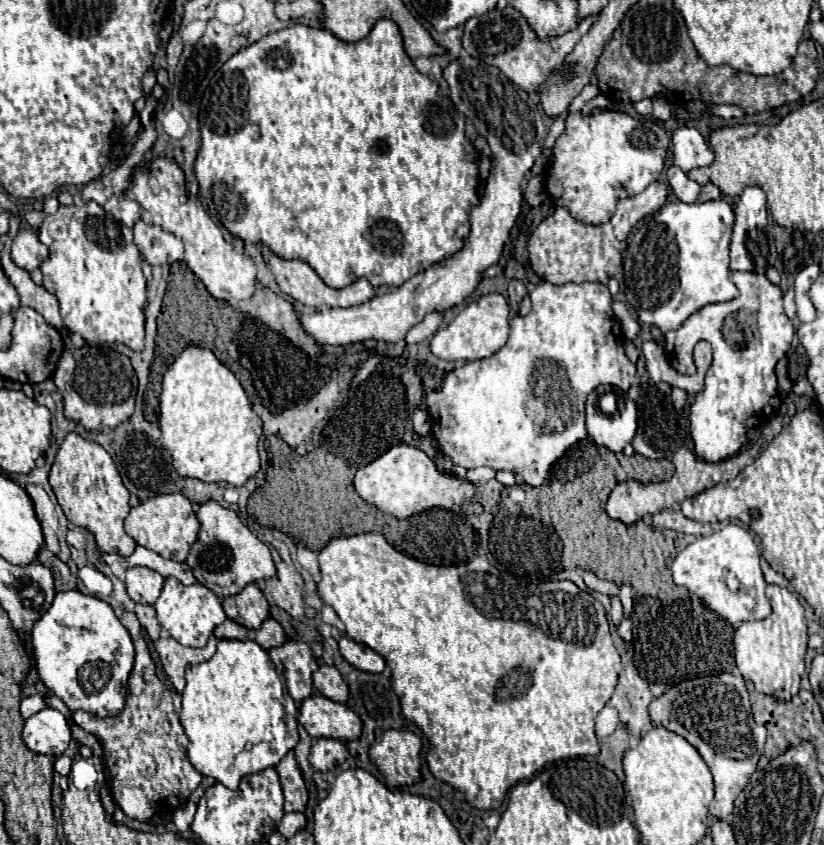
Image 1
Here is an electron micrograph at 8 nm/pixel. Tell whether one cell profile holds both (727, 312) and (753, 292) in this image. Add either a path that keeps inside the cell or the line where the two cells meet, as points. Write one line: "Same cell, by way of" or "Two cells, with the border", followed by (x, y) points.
Same cell, by way of (739, 303)

